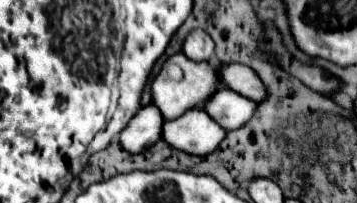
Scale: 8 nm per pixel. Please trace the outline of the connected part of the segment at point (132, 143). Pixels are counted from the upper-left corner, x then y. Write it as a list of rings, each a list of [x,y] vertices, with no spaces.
[[[147,105],[135,113],[135,117],[123,127],[119,143],[129,153],[141,153],[145,147],[161,139],[163,119],[153,105]]]

